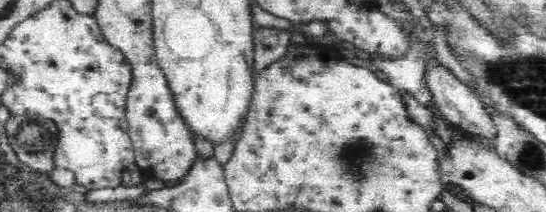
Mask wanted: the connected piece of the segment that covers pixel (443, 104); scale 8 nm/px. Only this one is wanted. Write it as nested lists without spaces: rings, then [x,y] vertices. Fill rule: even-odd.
[[[436,66],[429,73],[426,73],[426,84],[433,98],[435,112],[446,122],[458,125],[461,131],[465,131],[470,135],[479,135],[486,141],[496,141],[498,135],[496,126],[492,121],[490,113],[488,113],[484,103],[478,94],[472,92],[472,89],[466,87],[465,84],[454,78],[448,70]]]

